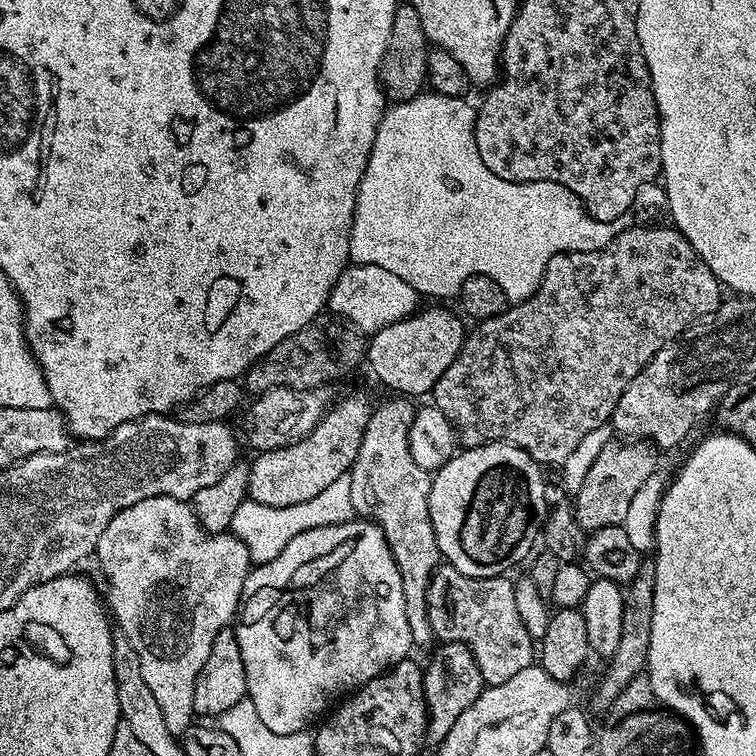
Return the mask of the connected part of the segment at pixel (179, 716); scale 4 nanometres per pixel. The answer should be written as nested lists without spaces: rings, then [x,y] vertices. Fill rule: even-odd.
[[[159,496],[158,498],[146,498],[142,502],[134,502],[134,506],[126,506],[121,512],[114,514],[114,518],[110,518],[110,526],[106,526],[106,530],[102,530],[102,538],[98,538],[94,560],[100,563],[100,568],[104,571],[104,580],[108,583],[106,604],[110,609],[111,619],[114,621],[115,627],[130,642],[134,652],[138,654],[139,665],[142,666],[143,681],[146,682],[147,686],[150,686],[150,691],[155,697],[155,701],[158,702],[159,709],[162,710],[162,719],[166,722],[166,730],[174,737],[183,737],[184,731],[192,727],[196,716],[194,686],[198,682],[198,674],[202,672],[202,666],[205,665],[210,656],[214,638],[235,619],[239,611],[242,586],[245,585],[245,578],[252,569],[246,544],[230,532],[211,533],[205,530],[198,522],[189,501]]]

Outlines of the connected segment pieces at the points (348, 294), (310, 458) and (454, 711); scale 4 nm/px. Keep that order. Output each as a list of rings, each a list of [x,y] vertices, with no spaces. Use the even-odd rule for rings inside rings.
[[[349,263],[338,282],[334,282],[327,307],[333,317],[347,322],[357,332],[371,334],[386,326],[394,326],[394,322],[402,322],[407,316],[416,313],[421,304],[420,293],[410,286],[410,282],[402,282],[398,274],[382,270],[382,266]]]
[[[352,392],[335,404],[336,401],[325,411],[324,417],[316,423],[314,430],[306,434],[306,438],[278,450],[261,452],[255,457],[256,461],[251,461],[248,470],[248,499],[262,506],[298,506],[298,502],[306,502],[314,498],[314,494],[322,494],[322,490],[326,490],[326,486],[330,486],[334,478],[348,475],[354,458],[358,458],[358,446],[362,446],[362,436],[366,434],[374,404],[373,401],[368,401],[364,392]]]
[[[444,642],[439,647],[431,653],[433,656],[429,658],[428,664],[423,665],[424,697],[428,707],[428,729],[424,739],[432,746],[439,746],[443,742],[446,734],[450,734],[450,726],[454,726],[464,711],[470,710],[470,706],[486,687],[478,670],[478,662],[474,662],[474,654],[466,645]]]

